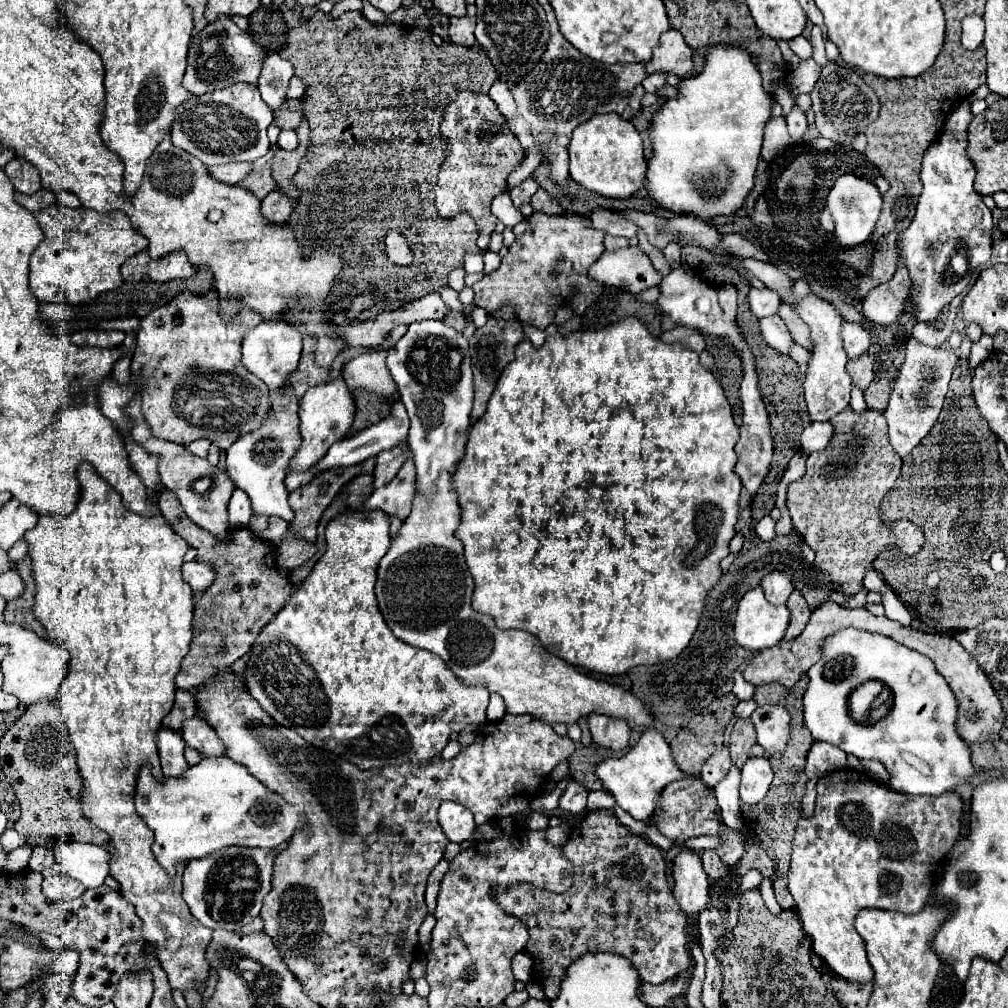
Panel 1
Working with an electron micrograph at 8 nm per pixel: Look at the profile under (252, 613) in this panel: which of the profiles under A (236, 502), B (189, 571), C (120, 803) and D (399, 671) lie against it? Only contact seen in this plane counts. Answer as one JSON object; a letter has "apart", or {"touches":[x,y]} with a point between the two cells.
{"A":{"touches":[239,528]},"B":{"touches":[214,575]},"C":{"touches":[189,643]},"D":{"touches":[269,622]}}

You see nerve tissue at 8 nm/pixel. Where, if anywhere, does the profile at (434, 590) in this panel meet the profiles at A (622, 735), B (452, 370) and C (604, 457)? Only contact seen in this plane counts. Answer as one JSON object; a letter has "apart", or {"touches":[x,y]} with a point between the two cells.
{"A":{"touches":[610,715]},"B":{"touches":[435,485]},"C":{"touches":[489,614]}}

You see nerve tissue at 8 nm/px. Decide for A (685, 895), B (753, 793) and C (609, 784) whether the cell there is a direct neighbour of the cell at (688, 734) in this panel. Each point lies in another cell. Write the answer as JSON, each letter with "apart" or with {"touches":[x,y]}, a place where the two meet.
{"A":"apart","B":"apart","C":{"touches":[674,759]}}

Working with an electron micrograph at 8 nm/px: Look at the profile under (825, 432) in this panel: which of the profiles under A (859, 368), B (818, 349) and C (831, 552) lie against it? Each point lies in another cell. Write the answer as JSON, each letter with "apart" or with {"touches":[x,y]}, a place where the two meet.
{"A":"apart","B":{"touches":[819,421]},"C":{"touches":[829,440]}}

